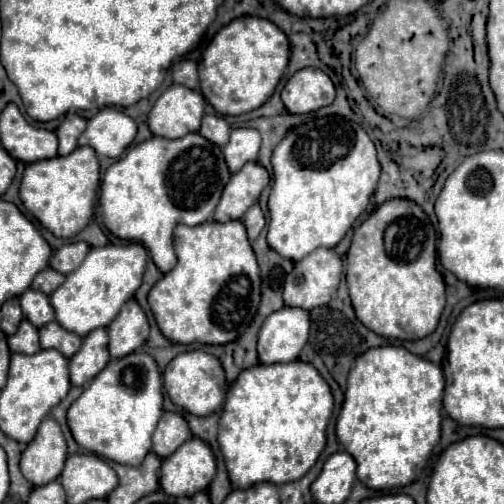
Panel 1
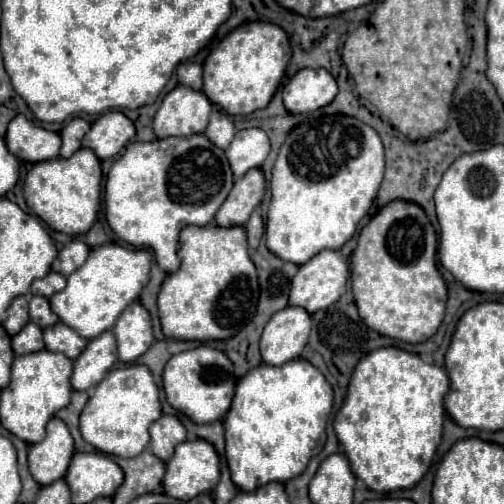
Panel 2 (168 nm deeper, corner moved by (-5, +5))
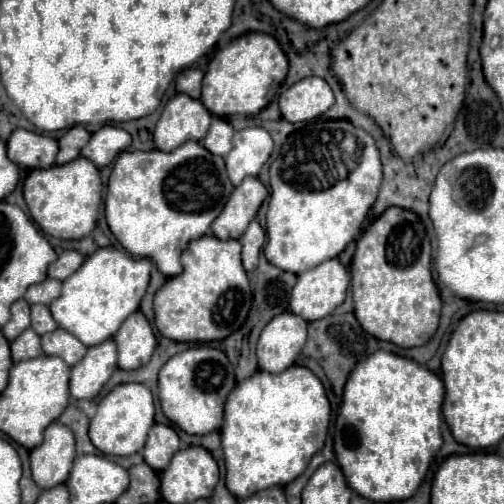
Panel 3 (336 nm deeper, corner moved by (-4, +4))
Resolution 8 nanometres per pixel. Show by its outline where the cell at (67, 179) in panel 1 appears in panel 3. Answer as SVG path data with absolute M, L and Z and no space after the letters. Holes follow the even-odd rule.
M86 157L48 169L34 169L23 183L23 197L29 216L43 234L58 239L82 239L96 227L102 201L100 171Z

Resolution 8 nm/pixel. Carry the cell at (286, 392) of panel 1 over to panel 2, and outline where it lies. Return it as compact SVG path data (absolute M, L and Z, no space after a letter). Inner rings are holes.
M291 360L283 366L267 366L261 364L255 370L249 370L239 382L235 390L233 404L225 416L225 456L231 472L233 484L243 490L251 492L267 482L287 482L299 476L309 460L323 450L325 444L325 428L329 420L329 412L333 406L333 390L325 376L307 360Z

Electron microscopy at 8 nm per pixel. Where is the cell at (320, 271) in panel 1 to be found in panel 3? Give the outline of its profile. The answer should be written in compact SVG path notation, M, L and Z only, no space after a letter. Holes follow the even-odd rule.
M328 259L298 275L290 295L290 311L306 321L330 315L342 305L350 285L350 275L338 259Z

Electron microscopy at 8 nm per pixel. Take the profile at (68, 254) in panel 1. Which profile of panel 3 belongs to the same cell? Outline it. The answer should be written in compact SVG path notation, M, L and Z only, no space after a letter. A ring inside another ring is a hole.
M68 249L48 267L48 277L62 281L62 279L70 277L82 265L82 261L84 261L82 253L78 253L76 249Z

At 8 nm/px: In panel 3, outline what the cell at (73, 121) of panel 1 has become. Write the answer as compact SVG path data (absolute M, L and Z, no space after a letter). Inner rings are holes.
M74 125L72 129L68 129L60 139L60 151L56 157L56 163L68 163L70 159L76 159L80 155L80 149L88 143L90 139L90 131L86 131L82 125Z

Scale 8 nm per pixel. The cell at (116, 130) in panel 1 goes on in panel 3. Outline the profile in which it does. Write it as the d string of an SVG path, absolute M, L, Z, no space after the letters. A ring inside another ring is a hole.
M104 125L96 133L92 133L88 145L82 149L82 157L90 159L96 167L110 165L122 151L126 151L132 143L132 137L122 127Z

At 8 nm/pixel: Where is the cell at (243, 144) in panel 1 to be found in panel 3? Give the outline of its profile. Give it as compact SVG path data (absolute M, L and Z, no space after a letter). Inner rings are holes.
M248 127L234 133L234 147L226 155L226 171L234 185L248 175L258 175L272 153L272 137L262 127Z

